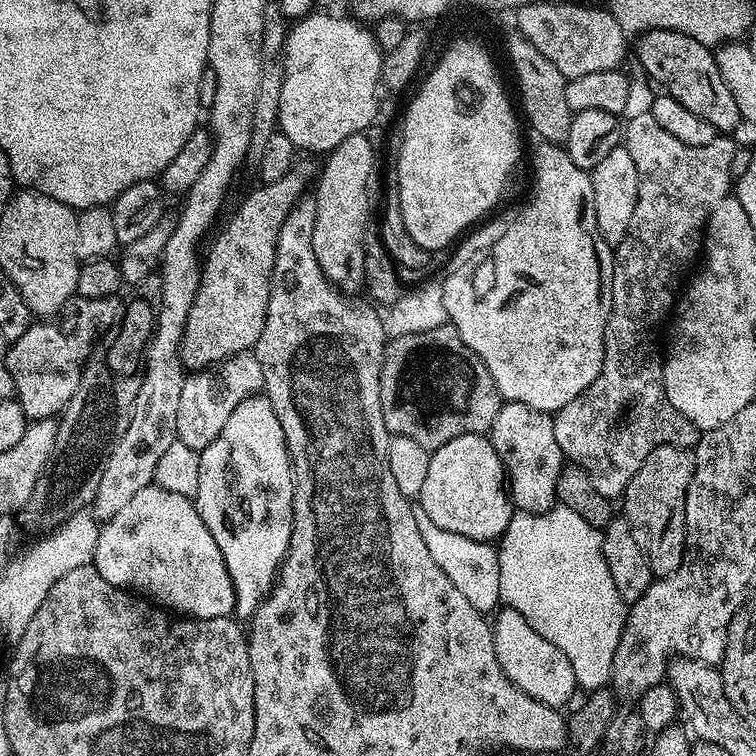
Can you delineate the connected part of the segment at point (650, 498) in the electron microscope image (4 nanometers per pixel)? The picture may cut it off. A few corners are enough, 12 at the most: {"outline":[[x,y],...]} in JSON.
{"outline":[[658,446],[630,478],[623,519],[653,577],[682,566],[692,448]]}

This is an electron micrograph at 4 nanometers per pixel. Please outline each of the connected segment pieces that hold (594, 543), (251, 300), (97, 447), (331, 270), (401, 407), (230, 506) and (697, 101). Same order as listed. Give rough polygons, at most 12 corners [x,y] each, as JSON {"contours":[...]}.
{"contours":[[[557,503],[513,511],[502,558],[562,548],[564,622],[544,624],[581,689],[612,679],[624,599],[601,529]],[[314,180],[256,186],[207,245],[185,369],[255,349],[278,230]],[[131,285],[84,363],[18,514],[48,534],[98,494],[126,434],[162,310]],[[363,132],[323,157],[314,258],[345,294],[365,287],[376,148]],[[449,322],[387,341],[384,425],[435,450],[502,397]],[[268,397],[199,454],[194,503],[251,618],[292,533],[292,459]],[[639,33],[636,60],[717,133],[741,127],[713,49]]]}

